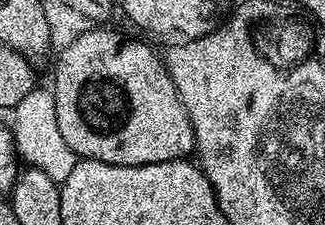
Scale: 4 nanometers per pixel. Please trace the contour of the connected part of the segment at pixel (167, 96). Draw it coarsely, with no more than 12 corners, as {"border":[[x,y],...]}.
{"border":[[86,31],[59,53],[61,136],[139,167],[195,154],[149,42]]}

